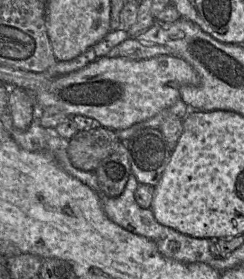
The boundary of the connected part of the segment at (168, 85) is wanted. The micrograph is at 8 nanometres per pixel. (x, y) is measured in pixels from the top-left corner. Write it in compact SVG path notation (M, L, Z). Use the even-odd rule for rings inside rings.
M161 55L144 60L104 56L78 71L53 79L47 89L33 95L40 108L55 106L70 117L87 116L116 131L154 117L181 98L183 85L199 83L197 72L178 56Z

